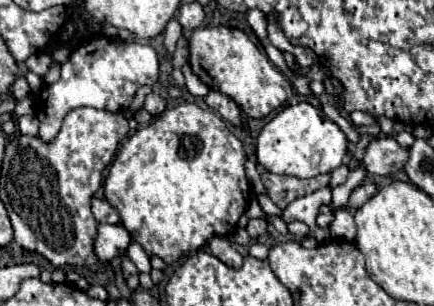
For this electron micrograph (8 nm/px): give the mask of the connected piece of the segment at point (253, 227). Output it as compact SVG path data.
M249 219L247 231L249 231L249 235L253 239L257 239L259 235L265 235L267 233L267 221L265 219Z

